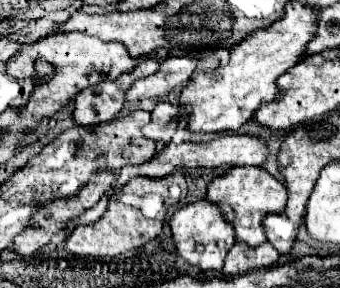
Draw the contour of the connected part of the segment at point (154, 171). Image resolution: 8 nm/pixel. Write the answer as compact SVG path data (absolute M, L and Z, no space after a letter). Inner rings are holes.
M232 134L232 136L220 136L208 144L192 144L192 142L186 142L186 144L168 144L162 152L158 152L152 160L148 160L146 164L142 166L132 166L132 168L122 168L122 176L112 184L112 188L88 210L84 212L82 216L70 220L66 224L66 232L70 232L72 228L80 226L80 224L92 224L94 220L100 220L102 214L106 212L108 208L108 200L110 196L114 196L118 190L122 190L126 186L126 182L132 178L132 176L150 176L150 178L164 178L168 176L170 172L174 172L176 168L218 168L218 166L242 166L242 164L252 164L252 166L262 166L264 160L268 156L268 146L262 144L258 138L252 138L252 136L242 136L242 134Z

